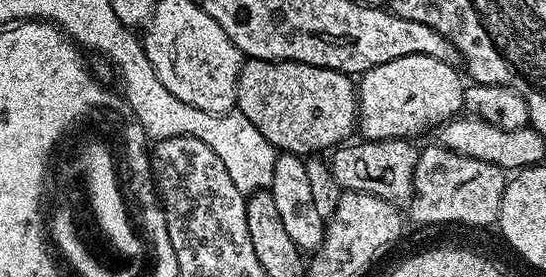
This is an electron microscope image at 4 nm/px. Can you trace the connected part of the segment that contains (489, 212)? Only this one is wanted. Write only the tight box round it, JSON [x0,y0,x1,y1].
[409,144,508,226]

